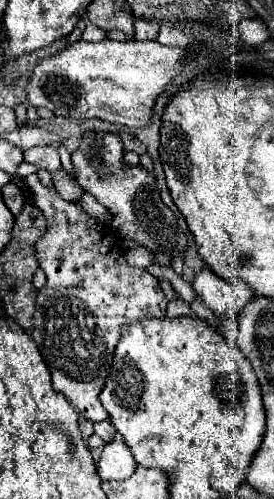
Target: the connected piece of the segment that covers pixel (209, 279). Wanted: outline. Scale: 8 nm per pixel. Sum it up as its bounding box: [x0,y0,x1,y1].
[193,266,253,320]

